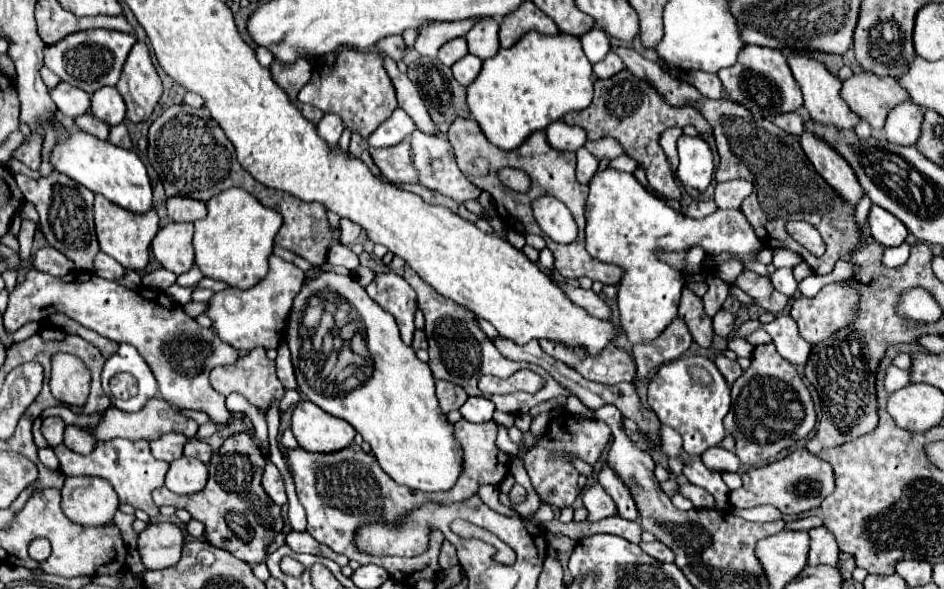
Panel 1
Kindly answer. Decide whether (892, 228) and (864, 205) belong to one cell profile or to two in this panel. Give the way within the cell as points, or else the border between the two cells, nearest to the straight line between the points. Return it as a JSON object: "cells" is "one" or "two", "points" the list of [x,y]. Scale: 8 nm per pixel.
{"cells":"two","points":[[872,237],[872,232],[870,226],[868,225],[868,215],[873,204]]}

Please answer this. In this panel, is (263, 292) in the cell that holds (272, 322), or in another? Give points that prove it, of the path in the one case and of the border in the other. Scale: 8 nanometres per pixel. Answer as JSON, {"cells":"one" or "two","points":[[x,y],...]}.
{"cells":"one","points":[[268,308]]}

